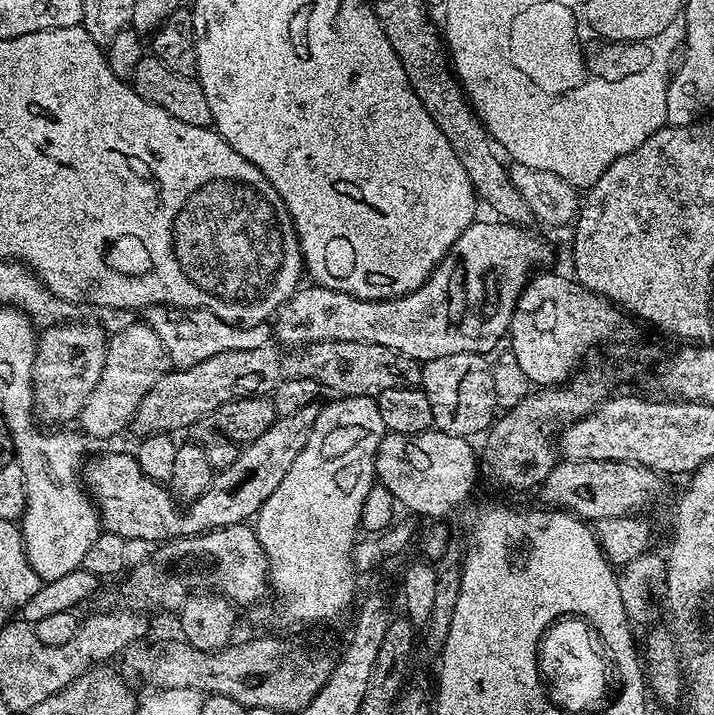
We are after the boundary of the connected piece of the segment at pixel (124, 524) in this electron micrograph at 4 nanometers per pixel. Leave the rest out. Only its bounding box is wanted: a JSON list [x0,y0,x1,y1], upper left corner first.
[82,403,321,542]

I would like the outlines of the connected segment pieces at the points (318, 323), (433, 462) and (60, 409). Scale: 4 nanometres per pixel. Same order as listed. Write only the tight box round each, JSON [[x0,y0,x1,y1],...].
[[275,222,552,362],[376,430,478,518],[32,323,109,426]]

